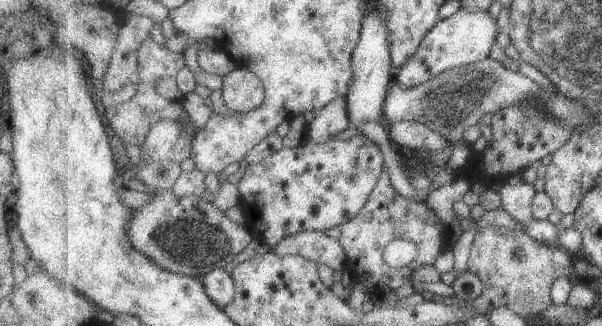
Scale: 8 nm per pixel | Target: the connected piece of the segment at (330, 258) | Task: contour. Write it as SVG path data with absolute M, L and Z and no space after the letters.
M304 230L287 236L275 249L267 249L280 257L299 255L317 264L325 263L340 272L345 269L345 261L348 259L345 249L334 238L319 230Z

